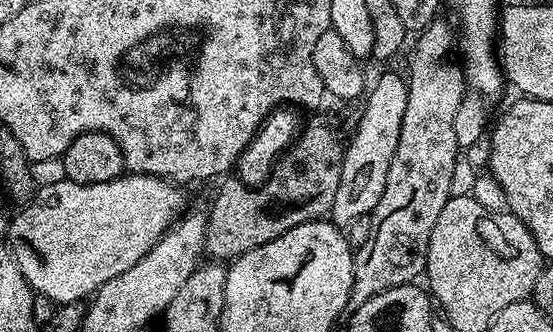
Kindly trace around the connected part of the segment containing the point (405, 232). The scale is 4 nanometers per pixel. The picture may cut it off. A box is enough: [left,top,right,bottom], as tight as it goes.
[349,17,467,309]

